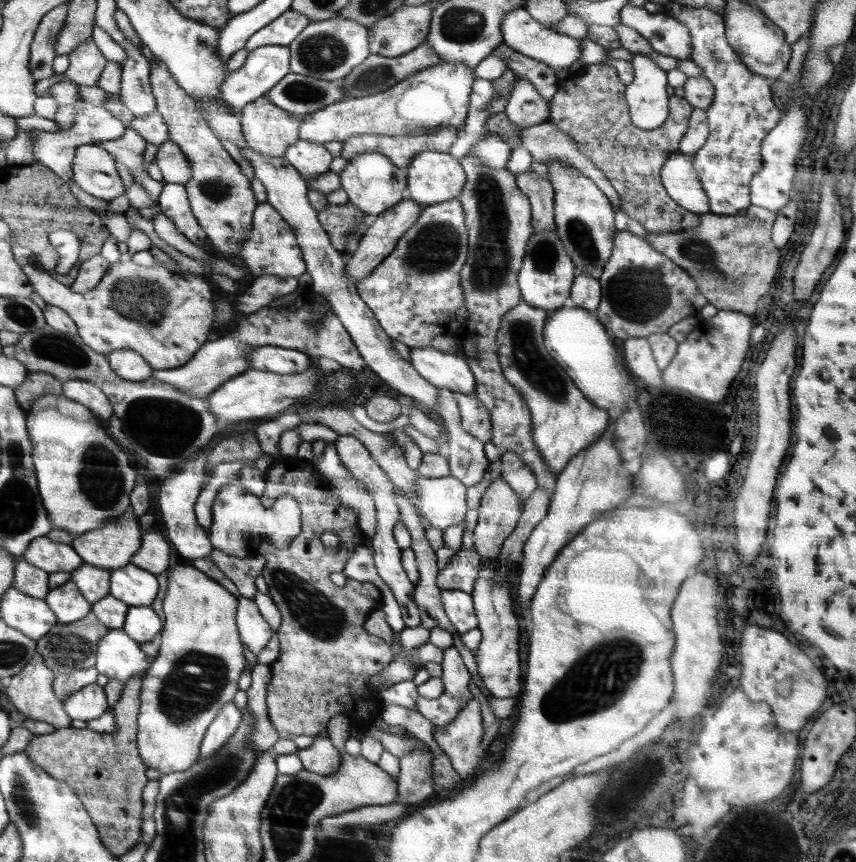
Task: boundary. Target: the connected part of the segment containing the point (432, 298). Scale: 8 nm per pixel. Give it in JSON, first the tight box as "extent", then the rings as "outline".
{"extent":[356,200,469,347],"outline":[[[459,200],[424,206],[414,226],[356,289],[391,340],[410,347],[429,346],[438,335],[455,337],[467,322],[460,274],[468,251],[469,234]]]}

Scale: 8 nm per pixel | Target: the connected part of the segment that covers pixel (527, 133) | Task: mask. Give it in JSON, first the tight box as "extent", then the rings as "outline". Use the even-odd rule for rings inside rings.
{"extent":[518,120,620,212],"outline":[[[548,120],[536,126],[521,129],[518,148],[527,148],[532,158],[542,160],[562,159],[582,172],[586,178],[592,179],[596,186],[605,194],[614,208],[614,212],[620,212],[620,198],[617,190],[602,173],[596,168],[584,154],[578,152],[572,138],[562,134],[562,131]]]}

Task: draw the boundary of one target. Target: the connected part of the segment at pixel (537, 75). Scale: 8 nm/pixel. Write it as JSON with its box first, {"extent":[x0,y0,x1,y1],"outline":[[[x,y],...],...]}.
{"extent":[492,42,560,101],"outline":[[[504,42],[500,43],[492,53],[501,56],[506,61],[507,68],[513,70],[518,79],[525,78],[531,82],[540,96],[547,101],[558,92],[560,80],[547,64],[520,54]]]}

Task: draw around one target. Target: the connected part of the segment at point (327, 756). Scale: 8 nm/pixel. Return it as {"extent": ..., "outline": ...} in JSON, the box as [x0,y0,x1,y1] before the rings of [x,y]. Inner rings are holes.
{"extent":[295,735,342,776],"outline":[[[318,735],[314,744],[295,753],[302,762],[304,769],[310,772],[328,776],[340,769],[340,748],[342,744],[335,745],[327,736]]]}

